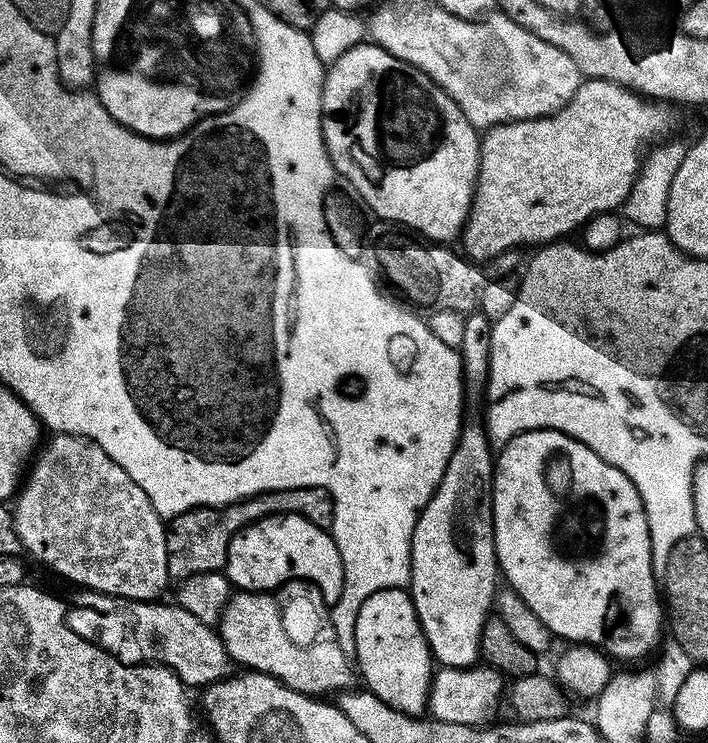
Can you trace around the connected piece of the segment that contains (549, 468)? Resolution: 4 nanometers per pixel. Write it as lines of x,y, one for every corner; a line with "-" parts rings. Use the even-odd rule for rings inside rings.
539,428
529,432
519,432
509,444
499,449
494,460
494,471
492,473
492,525
494,526
494,542
496,543
496,563
499,571
506,579
507,587
515,592
534,614
552,632
553,637
560,636
564,642
572,644
591,644
607,654
613,661
640,660
648,656
652,651
657,651
656,643
660,640
660,623
666,620
666,612
662,607
662,596
658,591
658,576
652,570
652,543
650,542
650,530
648,529
648,515
642,506
642,498
622,474
614,466
610,466
594,450
590,450
582,442
570,438
564,432
555,432
549,428

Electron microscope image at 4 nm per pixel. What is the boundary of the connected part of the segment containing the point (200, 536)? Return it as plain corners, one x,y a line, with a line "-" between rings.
287,488
286,490
264,492
260,496
250,496
247,500
234,504
191,508
188,512
181,512
166,528
168,533
166,538
166,562
168,563
169,577
173,581
183,582
189,580
194,574
224,572
228,566
228,551
234,534
238,534
246,526
250,526
267,516
301,516
310,522
314,522
314,526
331,529
334,522
334,502
330,493
324,488

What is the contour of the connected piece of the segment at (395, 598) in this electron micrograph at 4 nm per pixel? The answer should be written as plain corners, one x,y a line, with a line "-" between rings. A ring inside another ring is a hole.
387,588
370,594
362,610
358,610
354,638
354,664
359,679
360,676
364,679
363,687
392,708
419,717
430,704
434,661
411,595
404,588

